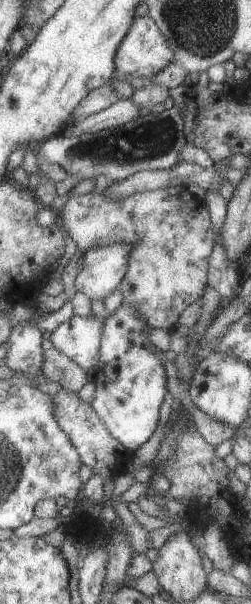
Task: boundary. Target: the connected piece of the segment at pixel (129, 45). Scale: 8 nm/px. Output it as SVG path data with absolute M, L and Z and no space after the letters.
M134 17L117 47L115 72L119 76L131 74L133 77L150 79L173 62L173 52L151 17Z

